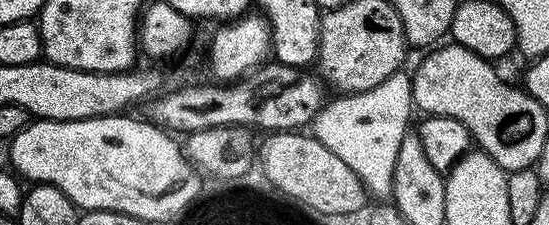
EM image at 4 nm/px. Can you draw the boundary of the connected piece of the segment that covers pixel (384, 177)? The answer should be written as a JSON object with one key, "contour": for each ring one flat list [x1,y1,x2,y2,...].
{"contour":[[397,70,369,91,335,97,339,99,326,102,311,124,312,136,353,169,368,192,377,199,392,194,397,155,409,131,408,123,414,108,411,81,408,72]]}

